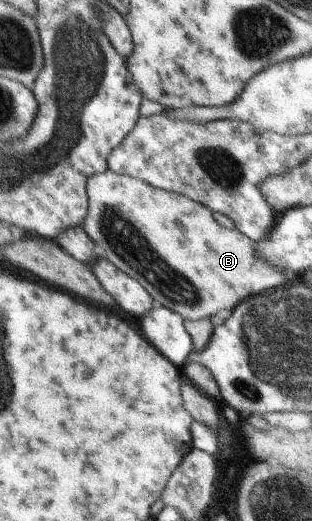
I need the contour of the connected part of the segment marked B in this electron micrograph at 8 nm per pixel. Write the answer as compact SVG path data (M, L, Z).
M104 170L98 174L92 174L92 179L88 179L87 203L92 203L92 207L87 207L88 223L84 223L84 227L81 228L87 232L87 236L93 241L95 249L98 250L98 257L107 259L110 263L115 264L120 271L137 280L148 291L153 301L158 301L170 311L176 312L184 320L196 321L202 319L202 317L210 317L218 309L230 311L238 301L242 302L244 297L250 297L250 295L256 295L256 293L262 294L267 290L274 290L288 283L284 272L279 270L278 266L269 266L268 262L255 254L255 243L248 239L248 236L245 236L243 232L239 232L236 228L222 227L212 218L212 212L207 207L192 201L182 194L175 194L174 192L154 187L144 180L137 180L129 175Z

